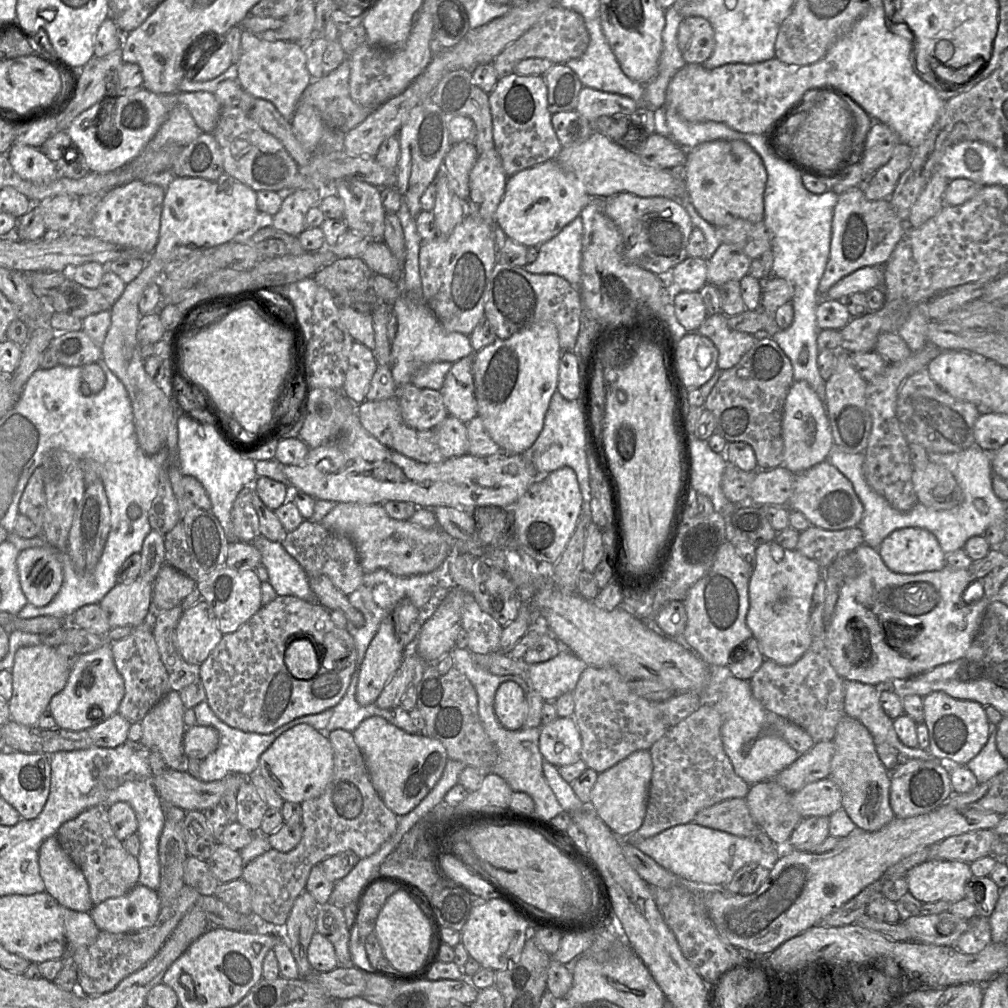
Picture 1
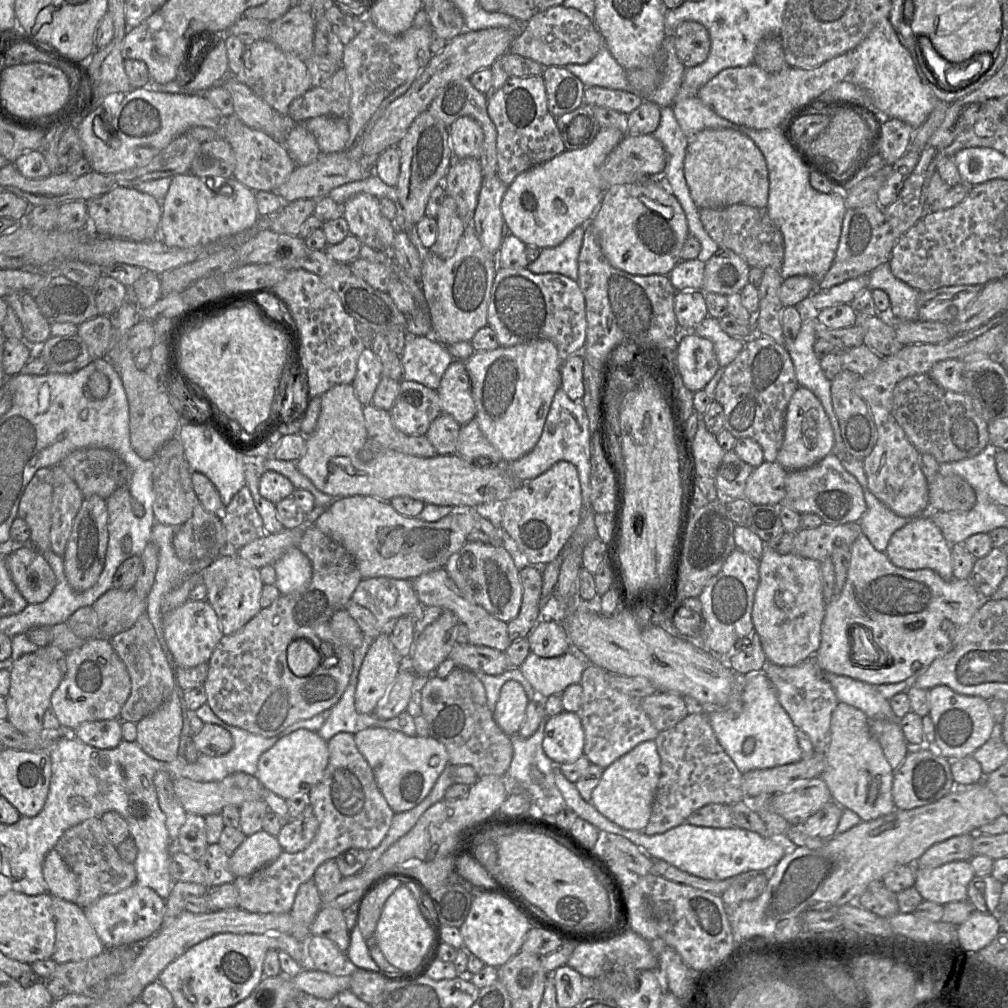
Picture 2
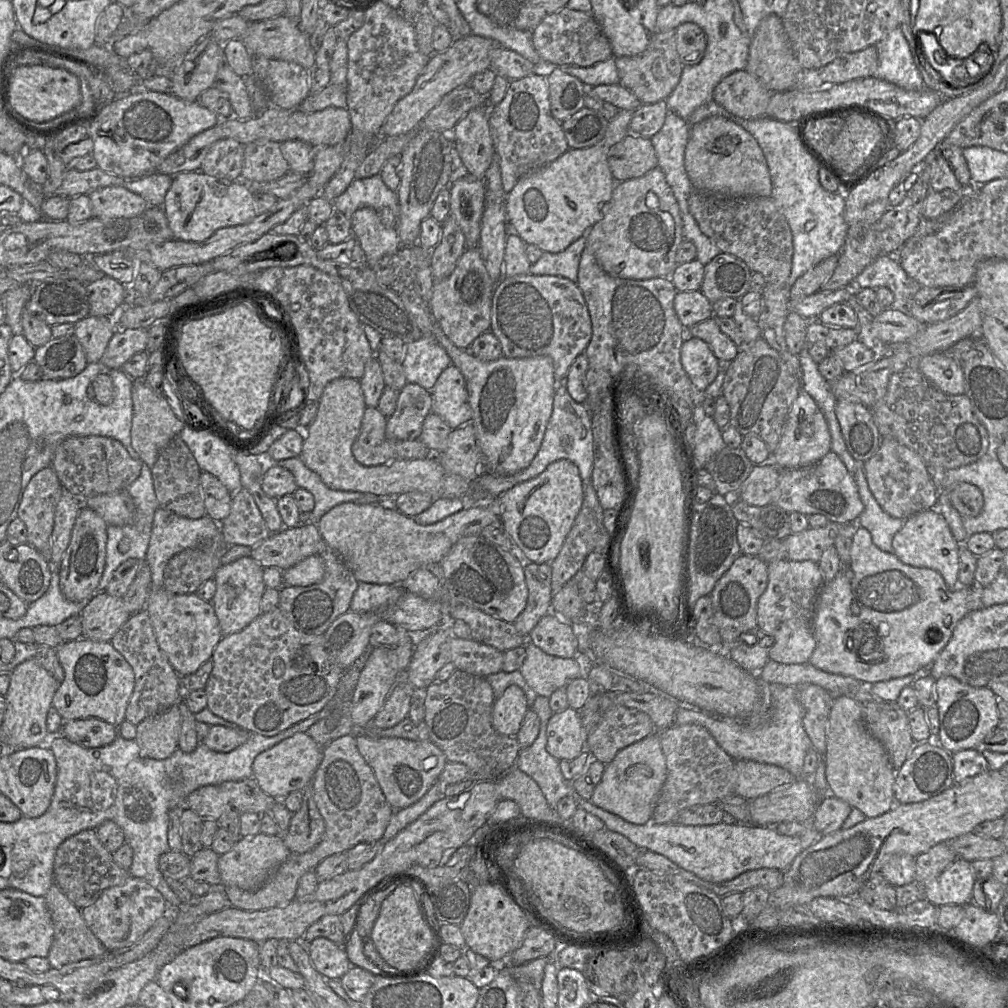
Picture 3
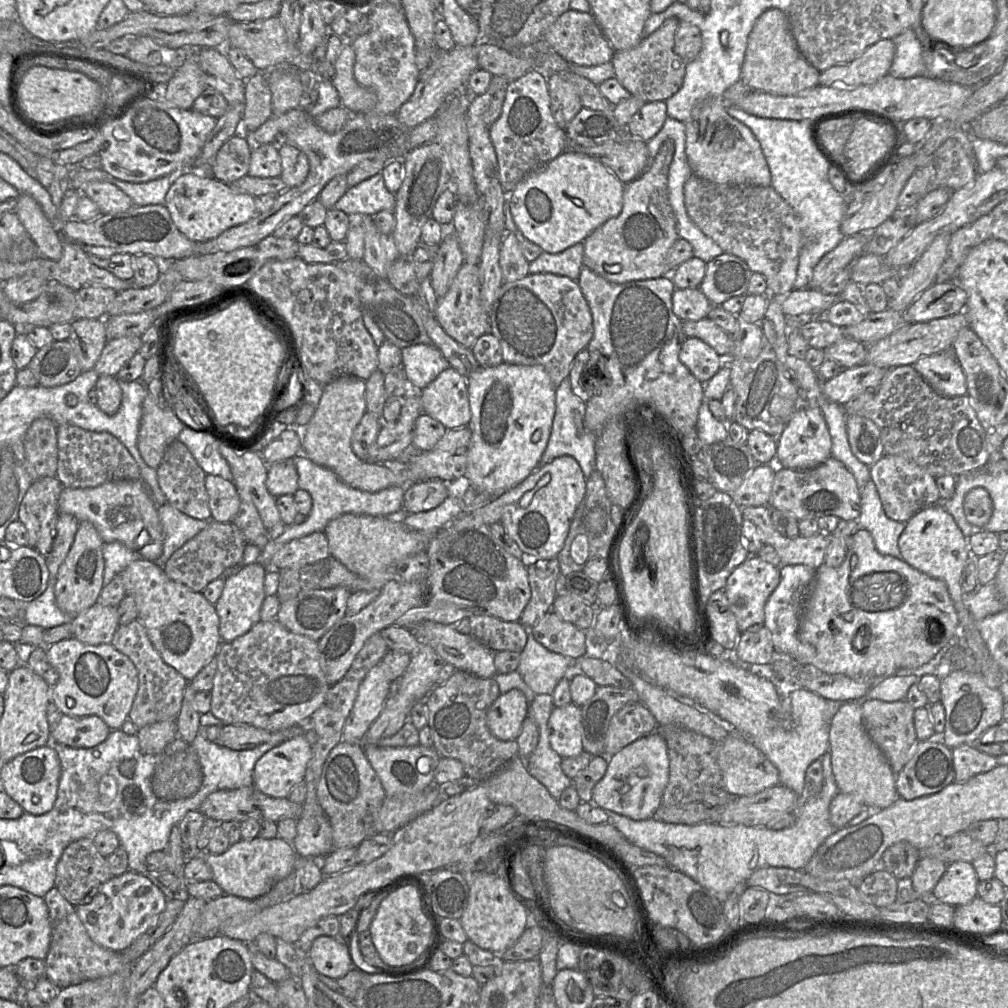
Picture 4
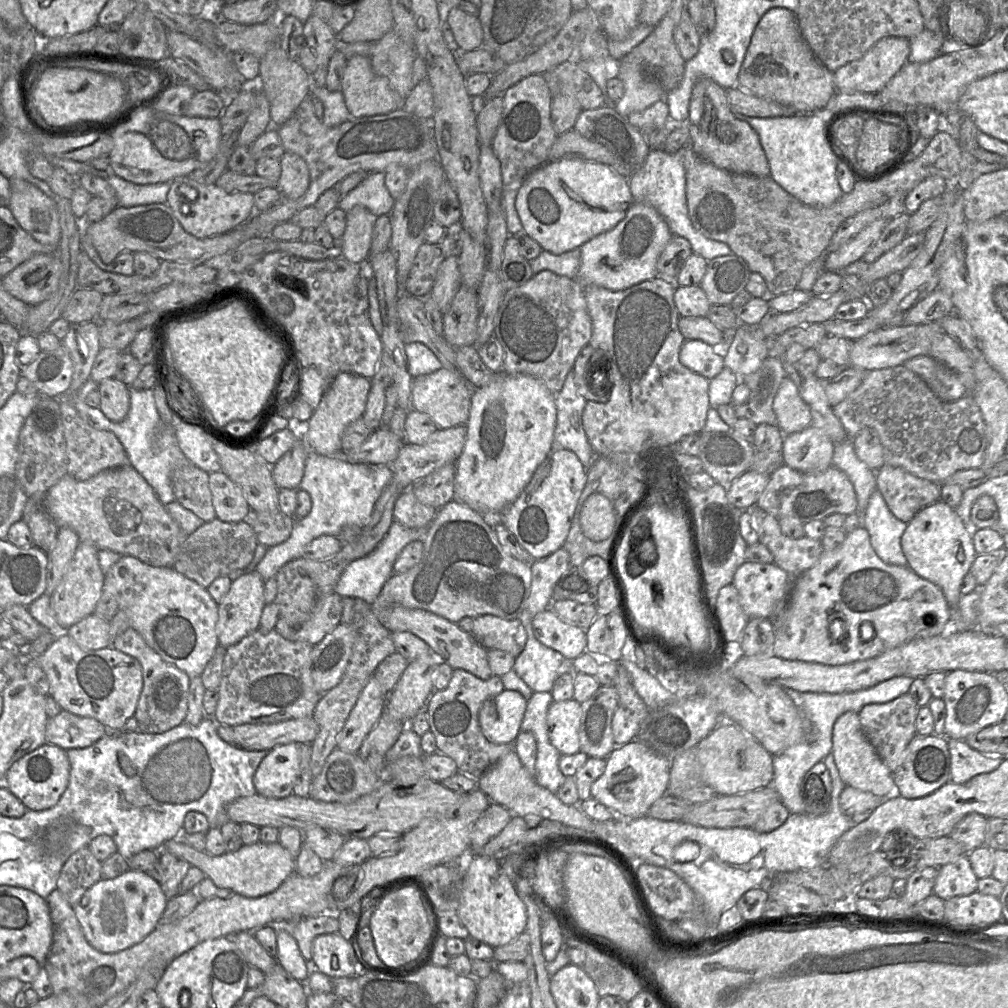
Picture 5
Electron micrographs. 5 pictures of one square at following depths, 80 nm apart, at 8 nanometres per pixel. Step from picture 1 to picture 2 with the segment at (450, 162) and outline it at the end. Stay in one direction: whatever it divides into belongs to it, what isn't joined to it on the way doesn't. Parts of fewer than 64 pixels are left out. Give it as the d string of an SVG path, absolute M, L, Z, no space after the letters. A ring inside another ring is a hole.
M452 157L443 185L446 194L455 200L459 216L466 225L471 225L473 220L482 179L479 159Z

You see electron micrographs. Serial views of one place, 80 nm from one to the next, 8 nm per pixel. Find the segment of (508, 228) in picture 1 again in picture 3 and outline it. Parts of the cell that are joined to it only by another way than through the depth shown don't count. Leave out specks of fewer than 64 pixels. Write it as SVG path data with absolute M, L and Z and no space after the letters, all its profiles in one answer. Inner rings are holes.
M620 110L609 122L604 138L592 147L568 149L551 163L523 176L506 195L505 212L519 237L526 244L534 244L543 252L565 250L603 218L603 207L611 200L616 181L608 164L608 152L628 133L634 111Z

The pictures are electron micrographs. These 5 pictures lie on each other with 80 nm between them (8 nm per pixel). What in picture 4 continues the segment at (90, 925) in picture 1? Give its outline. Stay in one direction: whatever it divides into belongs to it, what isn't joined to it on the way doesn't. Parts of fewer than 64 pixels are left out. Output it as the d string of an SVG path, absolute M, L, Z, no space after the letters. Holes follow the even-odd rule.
M54 886L44 897L52 929L49 952L44 959L45 976L59 989L85 981L127 972L133 964L126 964L120 952L108 950L95 943L71 905Z

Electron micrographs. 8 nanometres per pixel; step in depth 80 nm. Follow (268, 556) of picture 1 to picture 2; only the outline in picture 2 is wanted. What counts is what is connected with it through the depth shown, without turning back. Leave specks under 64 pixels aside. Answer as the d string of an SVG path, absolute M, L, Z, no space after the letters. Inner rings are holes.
M297 547L288 549L273 566L276 571L275 586L281 595L290 595L297 590L305 590L310 584L311 561Z

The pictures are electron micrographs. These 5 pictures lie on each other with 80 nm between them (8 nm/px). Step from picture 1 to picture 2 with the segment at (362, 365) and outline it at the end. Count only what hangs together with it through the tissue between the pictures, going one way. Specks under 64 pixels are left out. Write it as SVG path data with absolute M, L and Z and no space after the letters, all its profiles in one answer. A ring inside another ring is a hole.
M366 346L357 361L357 371L352 381L355 393L363 406L372 404L374 392L383 376L383 367L372 351Z

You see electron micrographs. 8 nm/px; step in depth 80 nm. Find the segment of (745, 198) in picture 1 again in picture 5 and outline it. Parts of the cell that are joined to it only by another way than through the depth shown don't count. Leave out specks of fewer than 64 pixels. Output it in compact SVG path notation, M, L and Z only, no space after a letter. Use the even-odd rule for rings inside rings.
M711 78L696 81L689 108L690 145L697 155L714 166L734 173L770 176L770 167L758 134L731 112L726 90Z

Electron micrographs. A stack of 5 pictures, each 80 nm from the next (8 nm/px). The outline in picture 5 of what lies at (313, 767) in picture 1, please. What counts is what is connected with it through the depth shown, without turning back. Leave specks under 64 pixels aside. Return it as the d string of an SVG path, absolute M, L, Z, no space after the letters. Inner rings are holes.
M300 744L278 745L267 752L253 775L258 794L284 798L292 793L300 766Z

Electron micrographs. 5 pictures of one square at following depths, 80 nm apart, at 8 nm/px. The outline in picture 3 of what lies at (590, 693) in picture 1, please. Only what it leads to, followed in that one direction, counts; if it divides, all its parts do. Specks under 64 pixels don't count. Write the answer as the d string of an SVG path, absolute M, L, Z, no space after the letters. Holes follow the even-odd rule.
M616 706L608 710L602 717L597 727L587 735L586 750L592 759L607 765L616 754L625 747L642 740L655 732L654 724L650 717L636 709Z

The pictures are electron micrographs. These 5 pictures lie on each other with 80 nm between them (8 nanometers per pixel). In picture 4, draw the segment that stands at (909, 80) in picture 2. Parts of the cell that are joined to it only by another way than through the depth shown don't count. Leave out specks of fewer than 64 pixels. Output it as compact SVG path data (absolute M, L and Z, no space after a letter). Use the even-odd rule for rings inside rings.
M913 29L903 31L893 41L895 55L888 74L896 78L926 75L923 47Z

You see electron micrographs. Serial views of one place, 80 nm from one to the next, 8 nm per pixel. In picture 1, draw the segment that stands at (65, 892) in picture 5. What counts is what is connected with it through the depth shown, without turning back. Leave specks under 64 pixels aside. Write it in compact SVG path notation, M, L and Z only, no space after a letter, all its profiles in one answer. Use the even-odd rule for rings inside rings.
M104 805L89 808L63 823L56 834L63 850L84 874L94 906L109 898L123 896L139 883L138 859L115 836L109 821L108 808L109 806Z

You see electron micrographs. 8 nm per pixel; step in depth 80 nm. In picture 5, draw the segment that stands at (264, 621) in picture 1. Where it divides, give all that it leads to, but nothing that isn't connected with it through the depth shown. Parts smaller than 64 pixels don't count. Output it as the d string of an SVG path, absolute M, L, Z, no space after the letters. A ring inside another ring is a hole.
M274 628L267 633L257 629L226 648L214 717L231 727L312 717L321 697L311 675L313 646L287 640Z

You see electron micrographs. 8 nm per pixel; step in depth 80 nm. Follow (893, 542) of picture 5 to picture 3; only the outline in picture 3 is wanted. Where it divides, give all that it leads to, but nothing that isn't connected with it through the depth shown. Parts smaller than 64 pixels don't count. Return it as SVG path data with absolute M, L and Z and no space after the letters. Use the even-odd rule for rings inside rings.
M863 465L858 466L853 478L864 505L864 510L858 518L858 525L870 532L873 543L880 550L893 553L892 540L906 519L892 517L881 508L868 486Z

